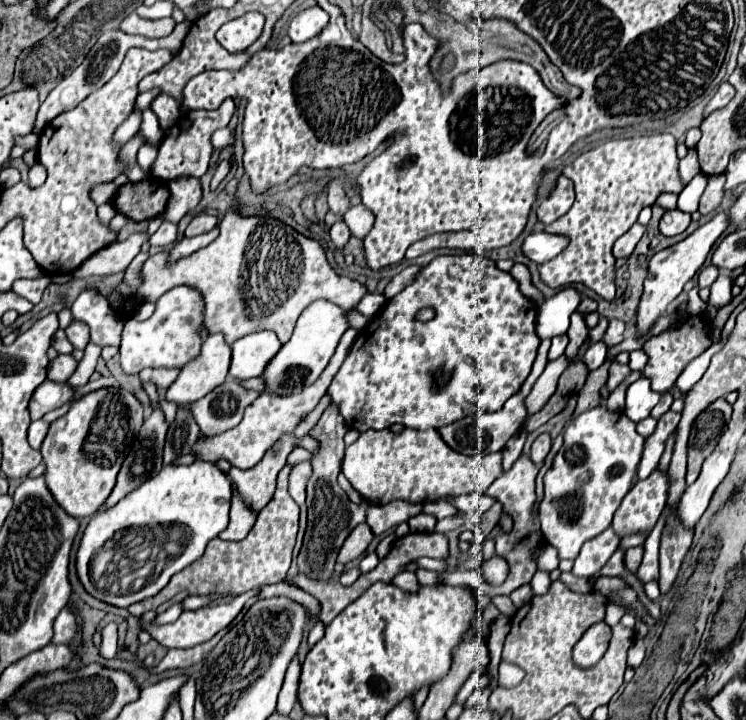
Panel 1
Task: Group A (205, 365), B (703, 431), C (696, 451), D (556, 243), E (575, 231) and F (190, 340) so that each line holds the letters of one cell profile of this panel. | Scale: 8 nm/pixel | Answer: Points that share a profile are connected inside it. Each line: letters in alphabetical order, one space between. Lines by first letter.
A
B C
D
E
F

